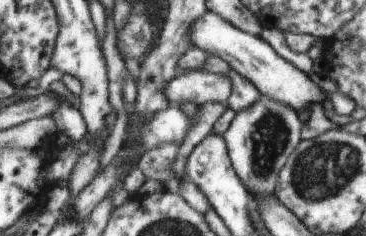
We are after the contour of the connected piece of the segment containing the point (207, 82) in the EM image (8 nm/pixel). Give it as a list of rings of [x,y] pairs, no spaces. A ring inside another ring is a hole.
[[[205,69],[182,71],[165,88],[165,96],[171,105],[180,105],[181,102],[195,102],[198,107],[205,102],[227,105],[231,95],[231,78]]]

